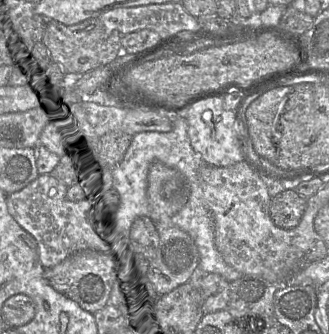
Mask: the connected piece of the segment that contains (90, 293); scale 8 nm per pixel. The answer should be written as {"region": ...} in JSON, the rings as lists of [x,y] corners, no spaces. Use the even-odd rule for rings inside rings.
{"region":[[[84,248],[61,263],[45,268],[44,277],[59,293],[74,300],[79,306],[94,314],[111,302],[111,291],[120,268],[119,257],[105,248]]]}

